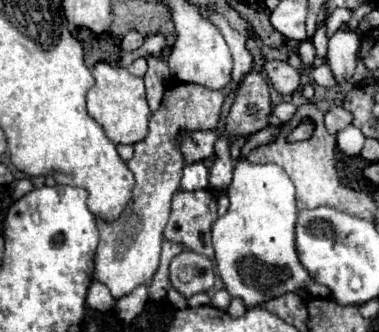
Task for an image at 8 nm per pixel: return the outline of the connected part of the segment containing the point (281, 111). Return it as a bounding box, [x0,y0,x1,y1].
[274,102,296,122]

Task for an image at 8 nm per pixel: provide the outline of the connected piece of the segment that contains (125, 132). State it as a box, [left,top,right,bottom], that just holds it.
[88,62,150,144]

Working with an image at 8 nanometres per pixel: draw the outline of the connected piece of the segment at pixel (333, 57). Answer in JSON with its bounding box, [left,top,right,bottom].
[326,30,360,84]

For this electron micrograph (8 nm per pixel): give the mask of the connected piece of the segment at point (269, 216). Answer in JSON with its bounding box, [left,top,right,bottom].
[212,158,330,308]

